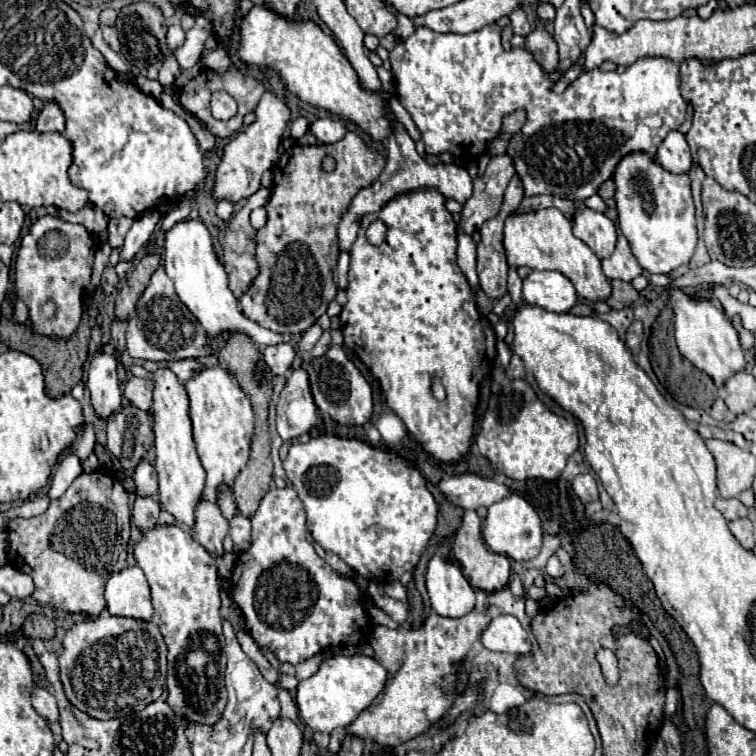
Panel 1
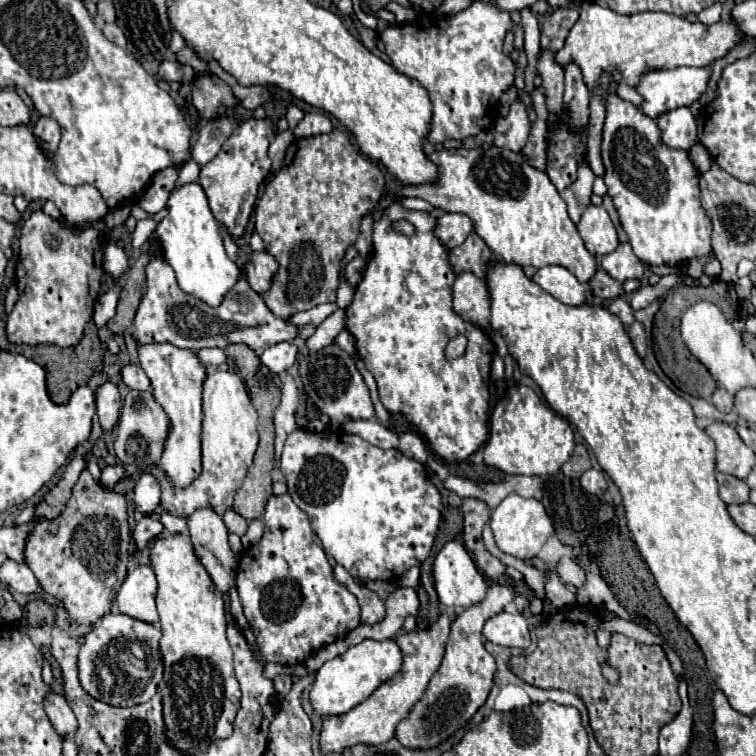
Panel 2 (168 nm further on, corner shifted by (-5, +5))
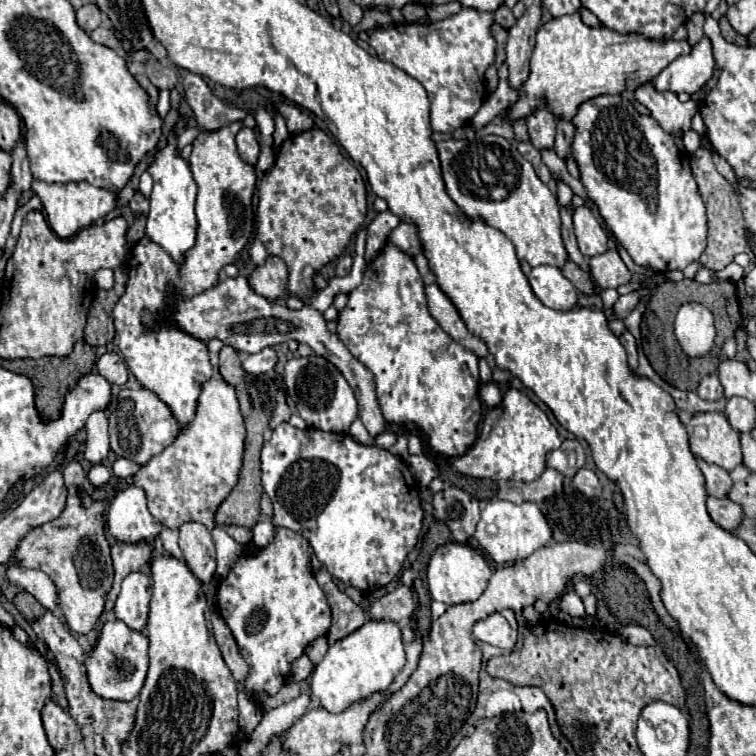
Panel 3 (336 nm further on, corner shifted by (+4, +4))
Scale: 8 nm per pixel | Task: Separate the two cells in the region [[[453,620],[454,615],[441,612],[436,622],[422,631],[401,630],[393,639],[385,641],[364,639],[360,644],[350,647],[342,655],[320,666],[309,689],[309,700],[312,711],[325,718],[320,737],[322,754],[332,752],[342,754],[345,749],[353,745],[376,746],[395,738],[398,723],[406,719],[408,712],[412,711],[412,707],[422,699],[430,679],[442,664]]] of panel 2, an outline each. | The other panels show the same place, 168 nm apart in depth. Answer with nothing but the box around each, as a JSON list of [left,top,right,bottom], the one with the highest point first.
[[320,612,454,754],[309,639,402,718]]

